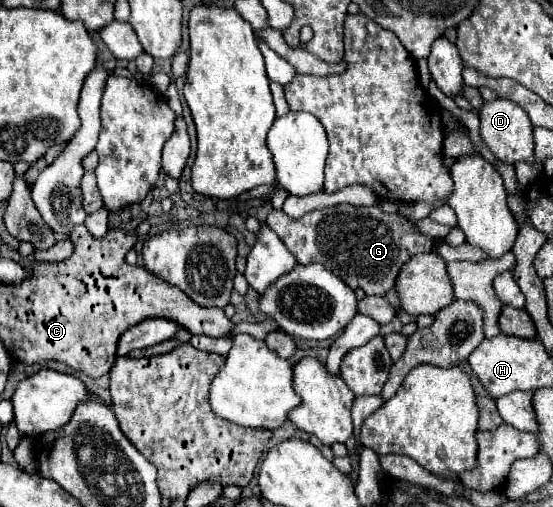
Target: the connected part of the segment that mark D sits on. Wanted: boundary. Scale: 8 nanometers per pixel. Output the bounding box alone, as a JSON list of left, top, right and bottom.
[480,99,534,163]

